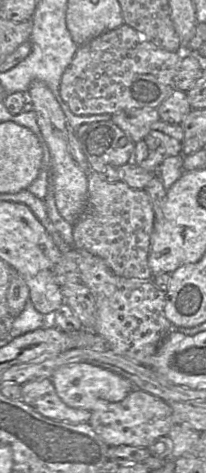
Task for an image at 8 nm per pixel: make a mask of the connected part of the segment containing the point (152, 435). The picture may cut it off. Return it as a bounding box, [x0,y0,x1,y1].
[88,388,174,447]

